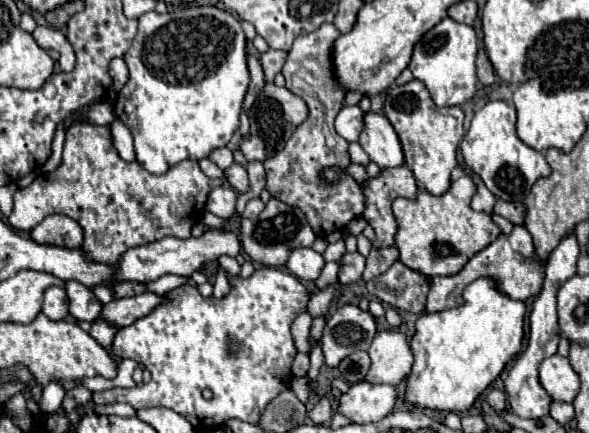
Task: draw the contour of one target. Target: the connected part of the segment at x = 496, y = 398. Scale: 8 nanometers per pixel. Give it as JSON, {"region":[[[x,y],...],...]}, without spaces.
{"region":[[[491,389],[487,395],[487,403],[495,409],[495,411],[505,411],[507,409],[507,399],[505,393],[499,389]]]}

